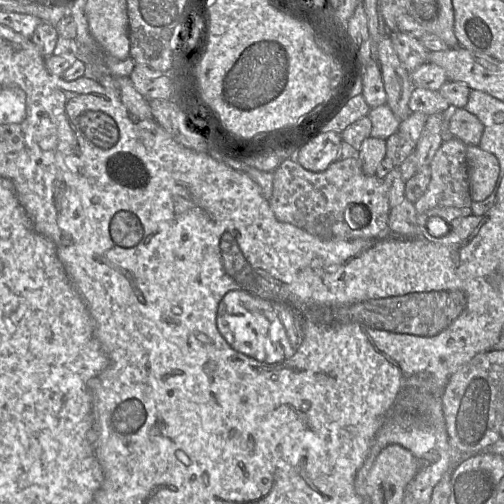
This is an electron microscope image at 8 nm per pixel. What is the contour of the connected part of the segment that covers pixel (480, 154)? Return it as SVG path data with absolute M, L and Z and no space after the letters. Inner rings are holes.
M478 146L467 147L466 159L472 200L475 202L484 201L493 192L498 180L501 182L499 161L495 155Z

